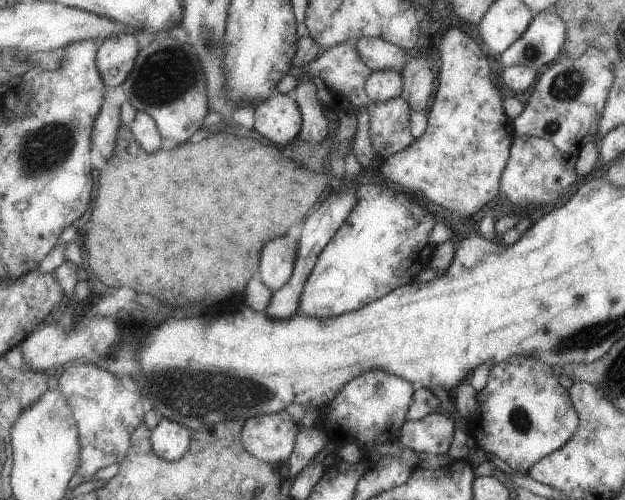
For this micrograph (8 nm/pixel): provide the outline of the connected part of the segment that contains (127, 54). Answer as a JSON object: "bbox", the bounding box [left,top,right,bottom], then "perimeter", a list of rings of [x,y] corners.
{"bbox":[96,34,139,85],"perimeter":[[[122,34],[118,38],[109,38],[99,44],[96,60],[105,85],[123,85],[135,69],[137,55],[139,43],[135,35]]]}

